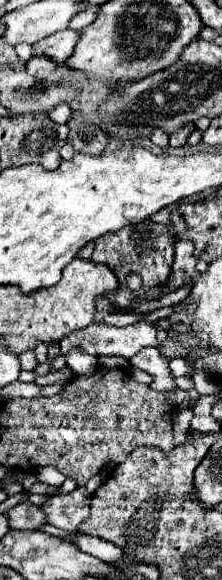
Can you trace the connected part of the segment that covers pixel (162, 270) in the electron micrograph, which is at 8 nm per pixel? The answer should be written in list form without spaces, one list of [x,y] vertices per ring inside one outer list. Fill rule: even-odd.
[[[145,220],[145,222],[139,222],[137,226],[125,226],[125,228],[117,230],[117,234],[105,234],[105,238],[97,238],[95,240],[95,252],[93,252],[91,260],[109,266],[111,272],[119,280],[119,288],[105,294],[105,298],[117,306],[129,306],[131,302],[139,300],[141,294],[153,290],[155,286],[165,288],[165,282],[169,280],[171,266],[173,266],[173,254],[175,254],[175,238],[171,234],[171,228],[165,224],[159,224],[159,222]],[[129,272],[137,272],[143,276],[141,294],[139,292],[127,292],[125,276]]]

